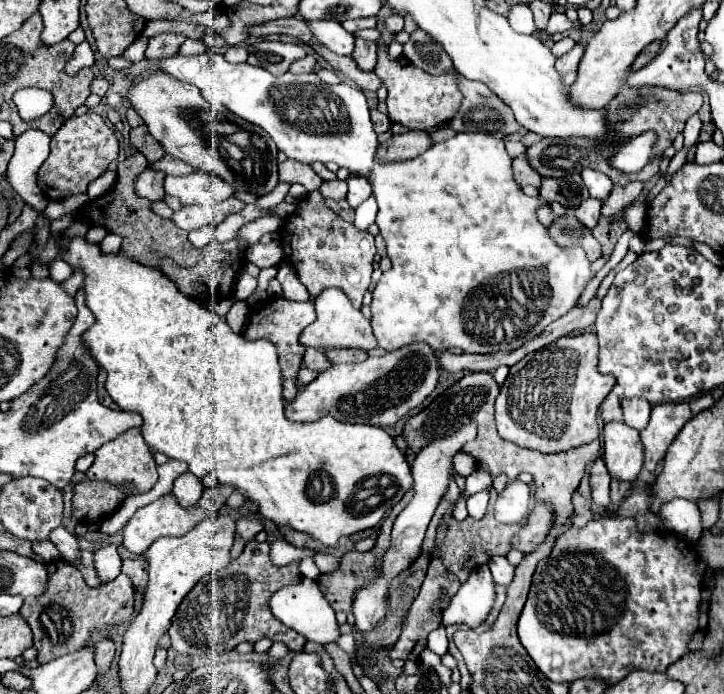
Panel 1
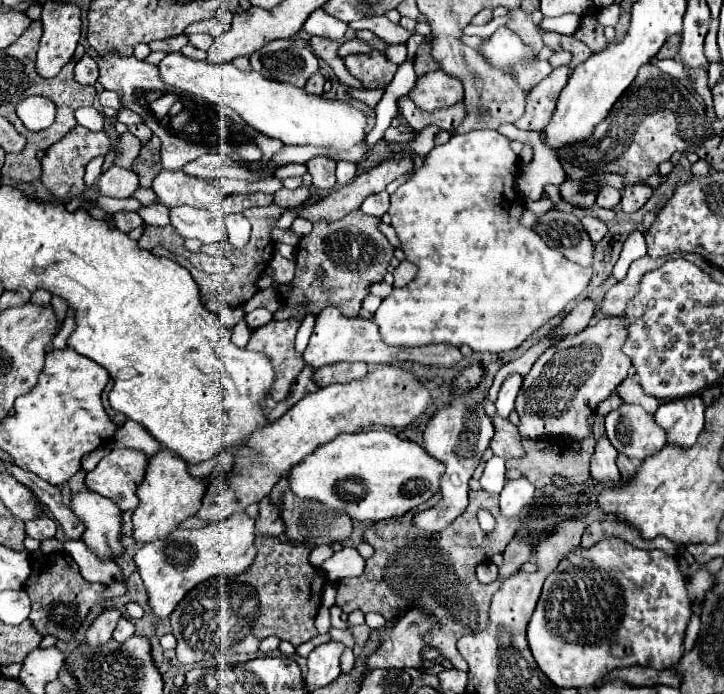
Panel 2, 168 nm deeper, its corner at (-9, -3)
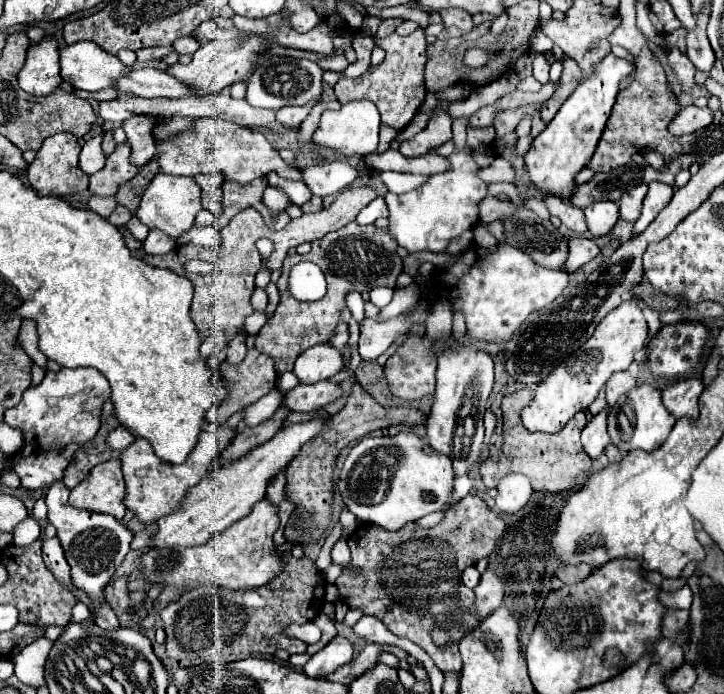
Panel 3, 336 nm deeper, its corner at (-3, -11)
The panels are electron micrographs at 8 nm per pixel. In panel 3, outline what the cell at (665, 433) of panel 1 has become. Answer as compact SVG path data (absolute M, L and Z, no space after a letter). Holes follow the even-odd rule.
M701 371L695 373L691 379L677 381L675 385L669 385L663 389L663 405L675 419L697 419L699 409L697 401L703 393L701 383Z

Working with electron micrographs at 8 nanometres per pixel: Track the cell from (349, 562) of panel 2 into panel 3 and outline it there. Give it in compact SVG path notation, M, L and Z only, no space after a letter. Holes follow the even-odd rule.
M341 539L341 541L337 541L337 545L333 547L331 557L333 557L333 563L337 563L337 565L341 565L341 567L345 567L345 565L349 565L349 563L351 563L349 547L347 547L347 543L345 543L343 539Z

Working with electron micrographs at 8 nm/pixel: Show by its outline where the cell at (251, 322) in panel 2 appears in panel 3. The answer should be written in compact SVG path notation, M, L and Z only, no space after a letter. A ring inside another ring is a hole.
M241 329L241 335L237 335L237 339L231 339L227 343L227 363L231 363L231 365L241 363L241 359L245 357L245 351L247 351L245 339L247 339L247 333L245 333L245 329Z

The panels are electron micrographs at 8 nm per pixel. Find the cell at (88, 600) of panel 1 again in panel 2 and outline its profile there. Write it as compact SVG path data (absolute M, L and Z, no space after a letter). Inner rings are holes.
M51 553L41 557L31 557L31 575L23 583L23 589L27 591L33 609L31 609L31 623L41 635L55 635L61 641L71 641L77 627L83 623L85 615L93 605L105 605L105 599L101 597L105 591L105 585L101 583L89 583L79 573L77 563L65 553Z

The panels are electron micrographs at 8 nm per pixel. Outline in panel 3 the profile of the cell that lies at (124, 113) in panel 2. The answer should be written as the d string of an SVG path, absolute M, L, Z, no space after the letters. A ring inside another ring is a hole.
M141 115L141 117L133 117L133 119L123 121L123 131L127 133L127 139L133 149L131 161L135 161L139 167L145 165L155 155L151 127L153 127L151 115Z

